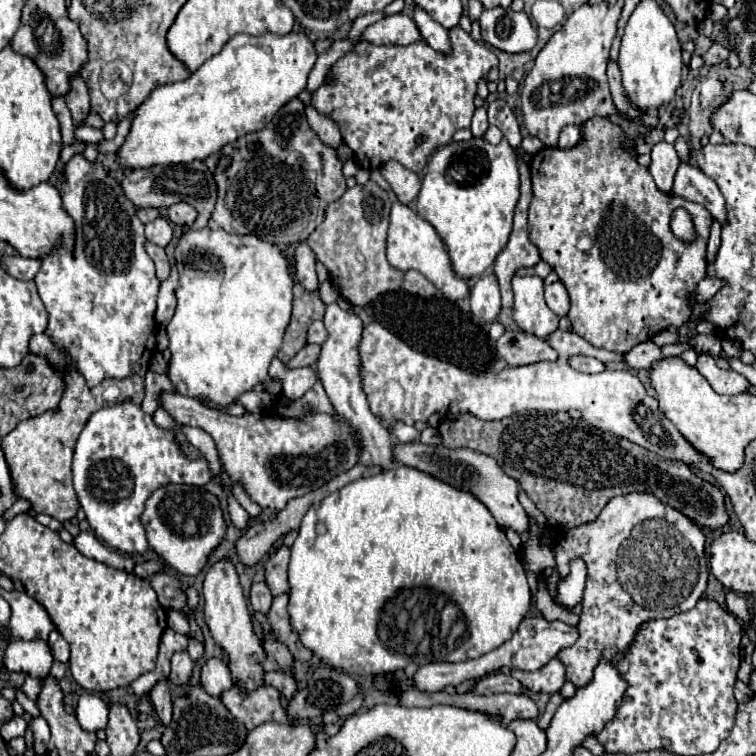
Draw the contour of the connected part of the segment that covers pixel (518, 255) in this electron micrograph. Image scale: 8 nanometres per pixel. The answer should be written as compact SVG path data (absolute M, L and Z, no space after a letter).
M522 160L518 162L518 170L520 170L520 200L516 204L516 212L514 212L514 230L510 234L510 240L506 244L506 248L498 254L496 264L494 264L494 272L500 284L500 292L502 292L502 306L510 308L514 302L512 296L512 276L518 268L522 266L534 266L540 262L540 254L538 248L530 242L528 238L528 206L532 202L532 180L530 180L530 168L528 164L524 164Z

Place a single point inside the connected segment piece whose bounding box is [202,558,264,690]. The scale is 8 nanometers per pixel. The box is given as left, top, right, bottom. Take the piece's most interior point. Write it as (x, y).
(227, 616)

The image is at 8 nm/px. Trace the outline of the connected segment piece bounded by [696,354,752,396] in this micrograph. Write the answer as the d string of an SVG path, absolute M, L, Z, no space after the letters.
M700 354L698 362L696 362L696 370L708 380L708 384L724 396L732 396L732 394L740 394L740 392L748 392L748 388L752 386L742 374L734 372L732 368L722 370L716 360L708 354Z

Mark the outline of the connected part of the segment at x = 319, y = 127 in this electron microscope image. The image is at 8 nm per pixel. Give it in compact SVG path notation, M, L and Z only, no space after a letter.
M312 106L306 108L306 118L308 118L308 124L310 128L316 132L316 136L322 140L322 144L338 150L340 142L342 142L342 136L340 136L340 130L338 126L326 118L326 116L320 116Z

